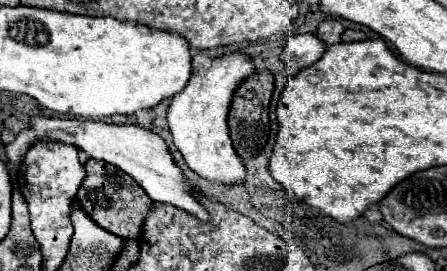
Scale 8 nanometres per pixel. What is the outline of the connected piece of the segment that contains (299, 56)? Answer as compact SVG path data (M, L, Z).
M298 34L289 36L284 47L282 60L288 66L294 66L298 70L312 66L316 60L322 58L326 46L316 34Z

